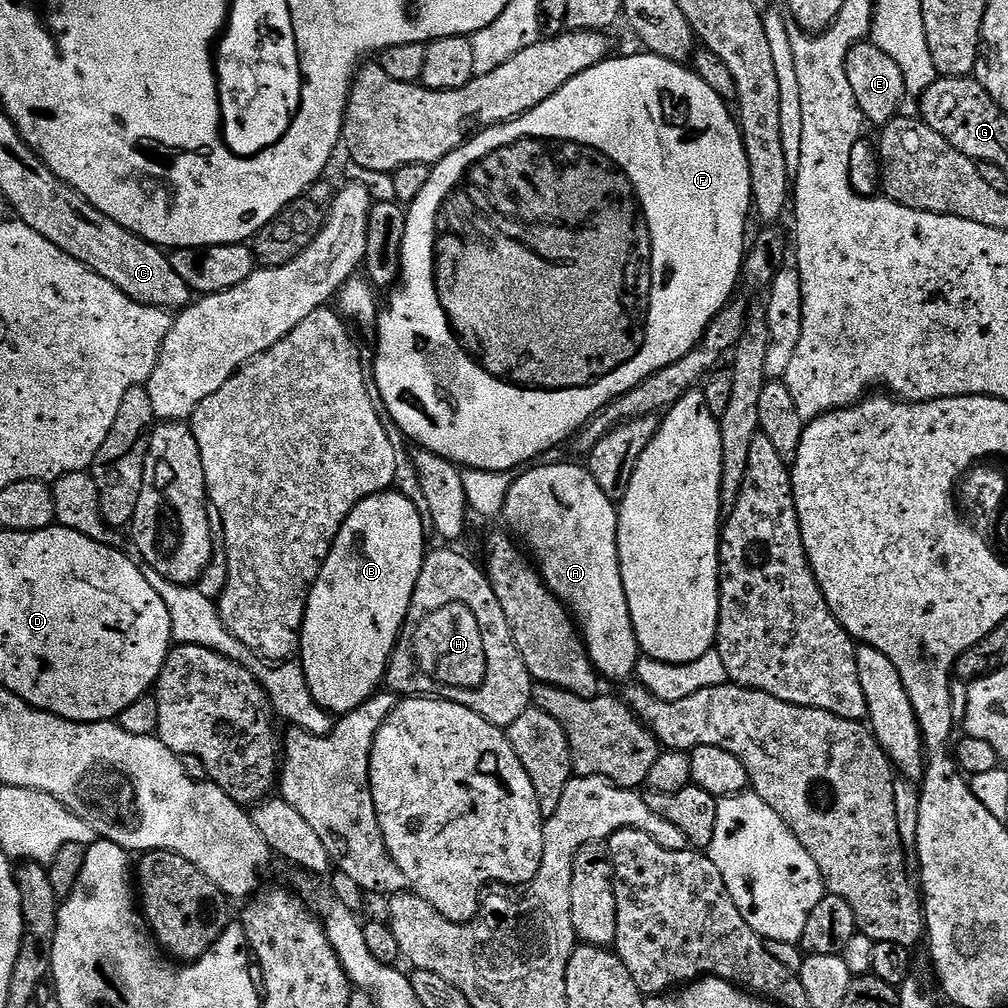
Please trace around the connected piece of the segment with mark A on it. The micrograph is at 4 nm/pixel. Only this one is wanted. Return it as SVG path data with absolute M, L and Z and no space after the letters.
M544 463L521 471L513 479L502 520L526 548L528 543L527 551L534 557L544 583L570 609L588 647L592 667L601 677L627 681L642 653L622 582L617 505L583 463Z

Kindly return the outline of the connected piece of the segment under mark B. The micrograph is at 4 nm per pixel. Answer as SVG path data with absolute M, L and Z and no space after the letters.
M389 490L374 494L370 498L358 502L358 506L354 506L354 510L350 510L346 522L338 530L336 540L332 544L330 554L326 558L314 586L308 592L308 605L304 611L304 621L300 627L298 659L304 667L306 682L310 686L310 694L314 694L314 702L318 702L318 706L322 706L330 714L343 714L354 710L358 706L362 706L362 702L366 702L371 696L375 696L377 692L381 691L388 675L388 665L392 659L392 651L396 648L400 631L406 622L406 614L410 610L410 602L414 598L414 586L422 574L422 566L426 555L426 547L424 548L424 524L426 526L426 520L423 515L420 517L420 512L416 509L416 504L410 497L403 496L402 493L396 491Z

